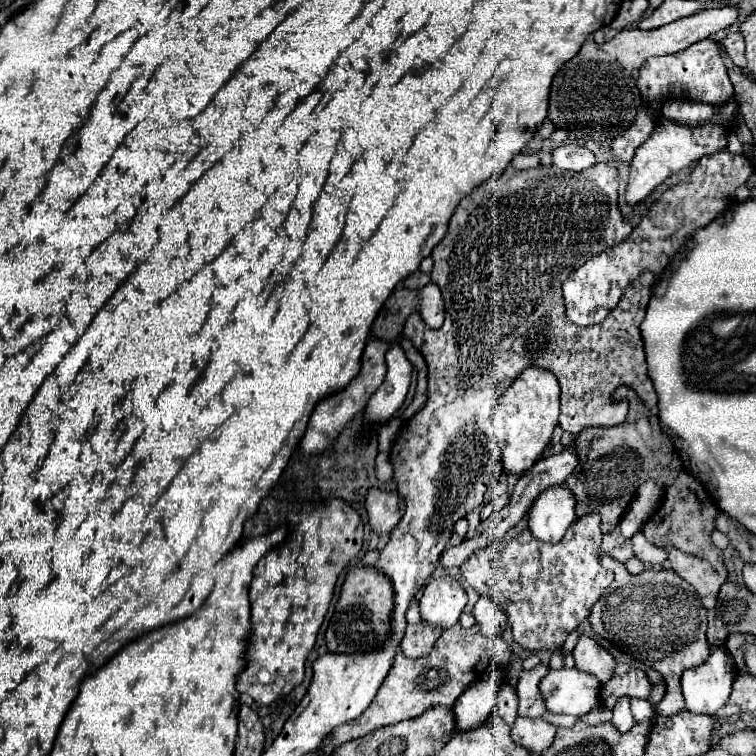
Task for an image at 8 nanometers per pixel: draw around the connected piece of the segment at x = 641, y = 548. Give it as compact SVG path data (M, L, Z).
M642 532L632 536L632 544L634 544L634 554L648 566L654 564L664 564L666 562L666 550L658 548L656 544L652 544L650 540L646 540L646 536Z

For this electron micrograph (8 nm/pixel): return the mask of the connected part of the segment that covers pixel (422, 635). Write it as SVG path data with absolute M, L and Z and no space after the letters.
M428 622L408 624L400 646L406 656L418 658L418 656L424 656L426 652L430 652L430 648L434 646L434 642L440 636L442 636L442 630L438 630L436 626L430 626Z

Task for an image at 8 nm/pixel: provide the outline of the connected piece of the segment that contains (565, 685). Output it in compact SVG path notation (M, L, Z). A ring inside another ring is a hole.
M562 666L558 670L548 668L548 674L540 682L540 692L546 708L556 714L584 716L600 704L600 682L594 674L580 672L576 666Z

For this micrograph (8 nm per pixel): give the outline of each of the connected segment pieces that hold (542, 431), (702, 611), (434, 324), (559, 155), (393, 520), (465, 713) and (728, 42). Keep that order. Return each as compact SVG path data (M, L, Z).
M528 368L500 396L492 422L496 428L496 440L502 452L502 464L506 472L522 474L542 456L558 424L558 414L560 414L558 408L560 408L560 388L552 372L548 370Z
M600 556L600 562L614 572L614 582L592 608L590 622L594 630L604 640L614 642L622 652L644 660L664 676L666 693L660 704L656 704L656 714L672 716L685 711L680 685L682 672L704 664L710 656L710 644L706 640L706 608L698 600L694 588L678 574L666 576L666 570L644 570L634 576L622 562L610 556Z
M432 282L418 290L404 286L396 288L372 324L372 338L394 342L402 334L404 322L414 310L422 314L424 322L430 328L440 328L444 322L444 304L440 288Z
M562 144L552 150L552 164L558 166L560 170L586 170L596 164L594 154L578 144Z
M370 488L366 492L366 510L374 532L390 532L404 512L404 500L400 494L388 488Z
M500 672L488 674L484 680L474 682L454 704L458 730L478 728L494 710L496 697L504 676Z
M730 32L730 34L722 40L722 44L724 44L726 52L730 54L730 58L734 60L734 64L736 64L738 68L742 68L744 72L748 72L748 68L746 68L746 58L744 58L744 40L742 40L742 36L738 36L738 32Z

